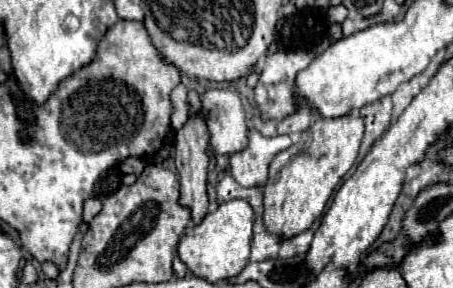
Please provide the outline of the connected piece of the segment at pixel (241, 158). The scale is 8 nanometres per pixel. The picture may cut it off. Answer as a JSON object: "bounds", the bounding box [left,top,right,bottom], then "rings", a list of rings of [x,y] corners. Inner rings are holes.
{"bounds":[229,129,291,187],"rings":[[[257,129],[247,131],[247,147],[229,157],[233,179],[241,187],[261,187],[267,183],[271,159],[291,145],[287,135],[265,137]]]}

